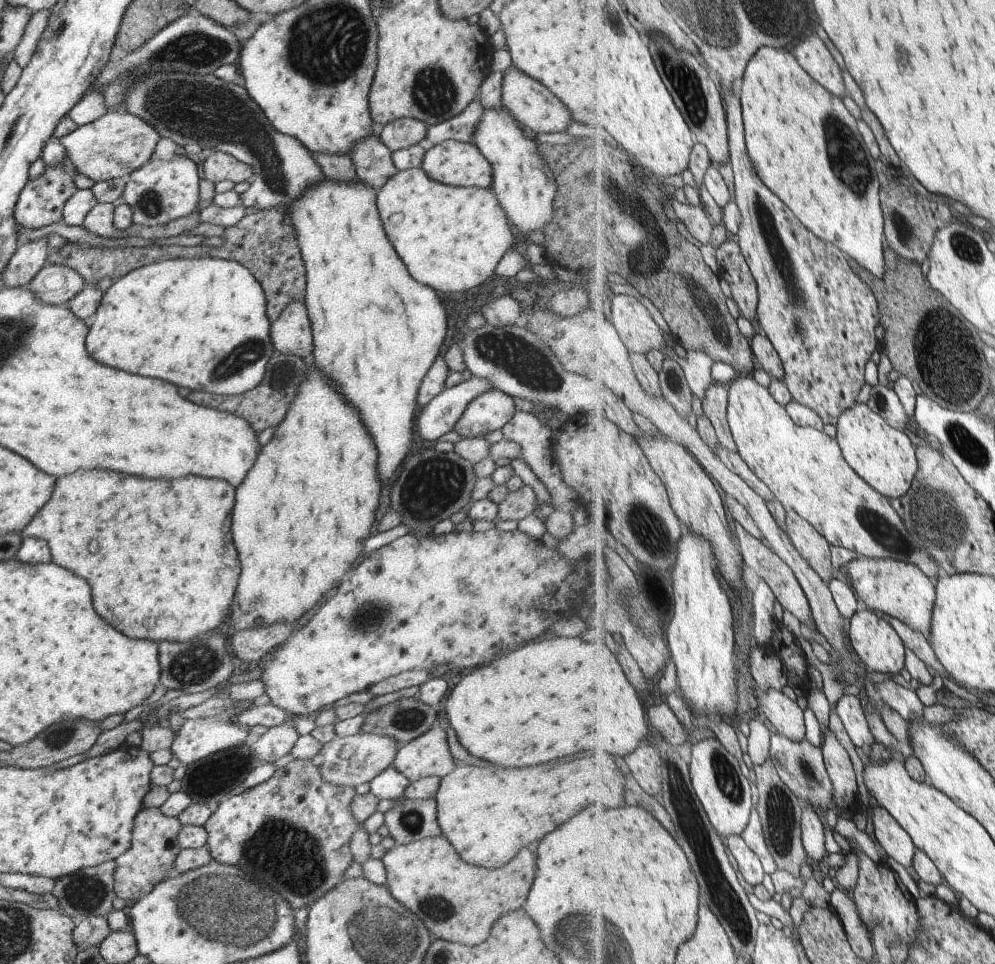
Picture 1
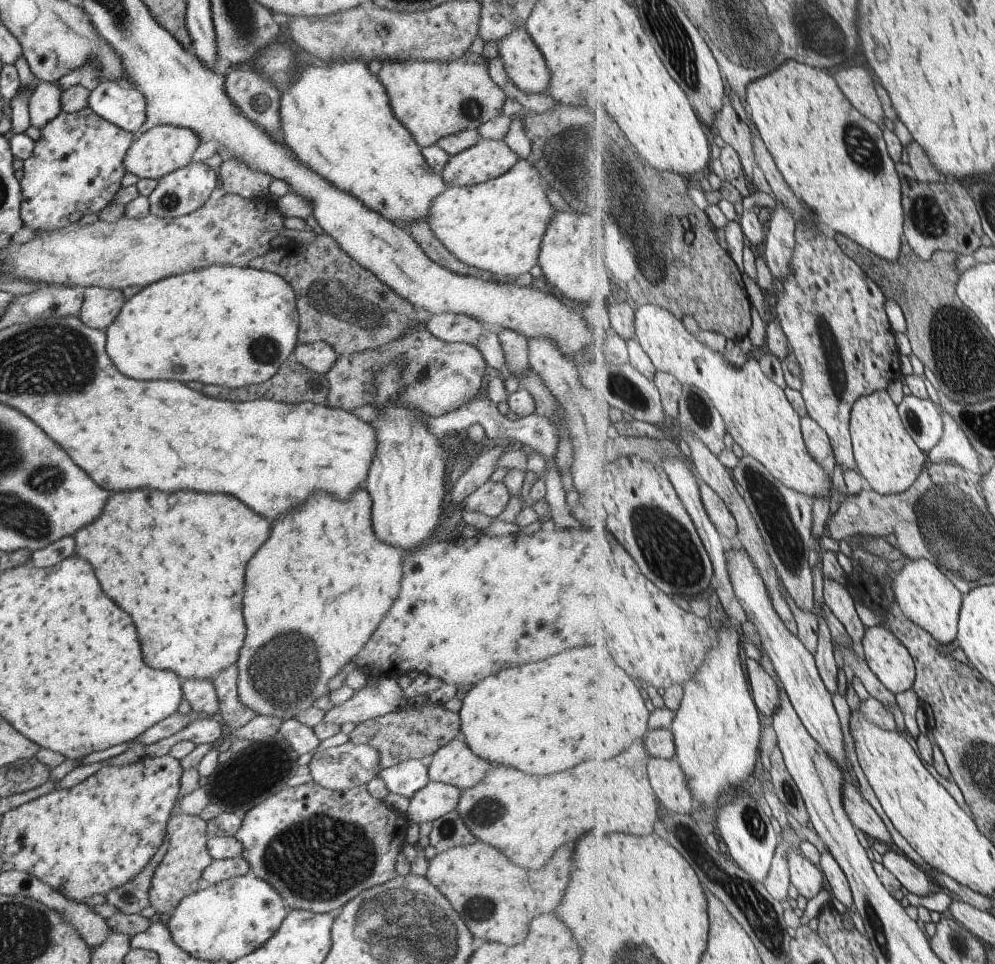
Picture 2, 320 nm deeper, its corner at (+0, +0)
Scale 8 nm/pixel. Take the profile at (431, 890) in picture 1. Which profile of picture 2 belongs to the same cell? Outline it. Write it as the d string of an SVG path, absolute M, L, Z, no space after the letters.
M477 840L470 845L437 853L427 862L424 877L463 918L469 932L479 940L493 940L509 946L527 936L531 918L553 912L561 902L569 882L571 844L557 848L553 858L541 870L523 870L501 856L497 848L483 846Z

